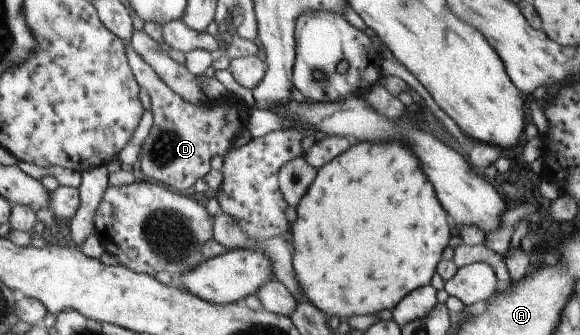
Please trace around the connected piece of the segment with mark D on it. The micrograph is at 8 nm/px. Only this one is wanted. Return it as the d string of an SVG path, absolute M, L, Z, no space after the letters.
M123 41L123 46L125 46L125 56L127 56L127 62L135 82L145 87L150 98L152 126L142 142L142 155L139 157L140 165L137 167L137 171L141 172L149 180L155 180L155 182L160 182L162 185L171 186L177 192L185 192L185 190L191 188L197 178L203 178L209 172L209 162L213 156L225 154L225 150L228 149L229 137L233 137L234 140L235 136L243 130L242 113L238 109L231 108L227 116L224 116L223 112L220 113L215 107L210 105L211 102L201 102L199 106L185 102L181 96L175 94L157 78L155 72L135 54L128 42Z

